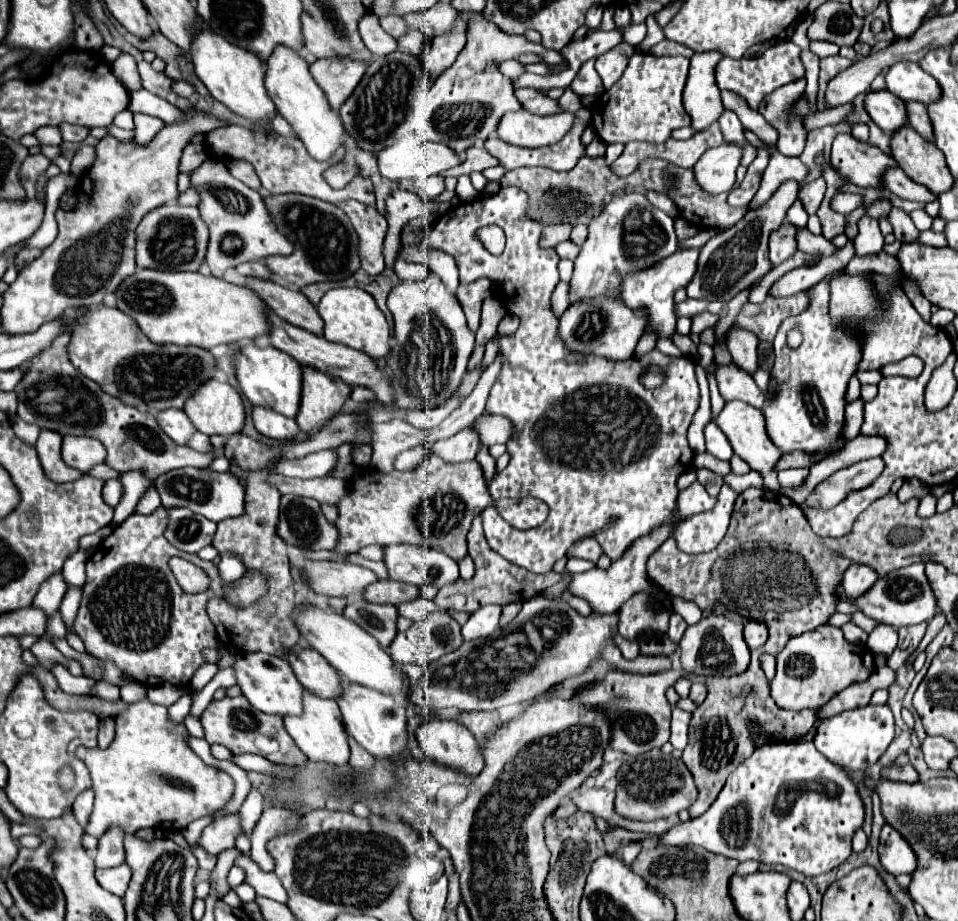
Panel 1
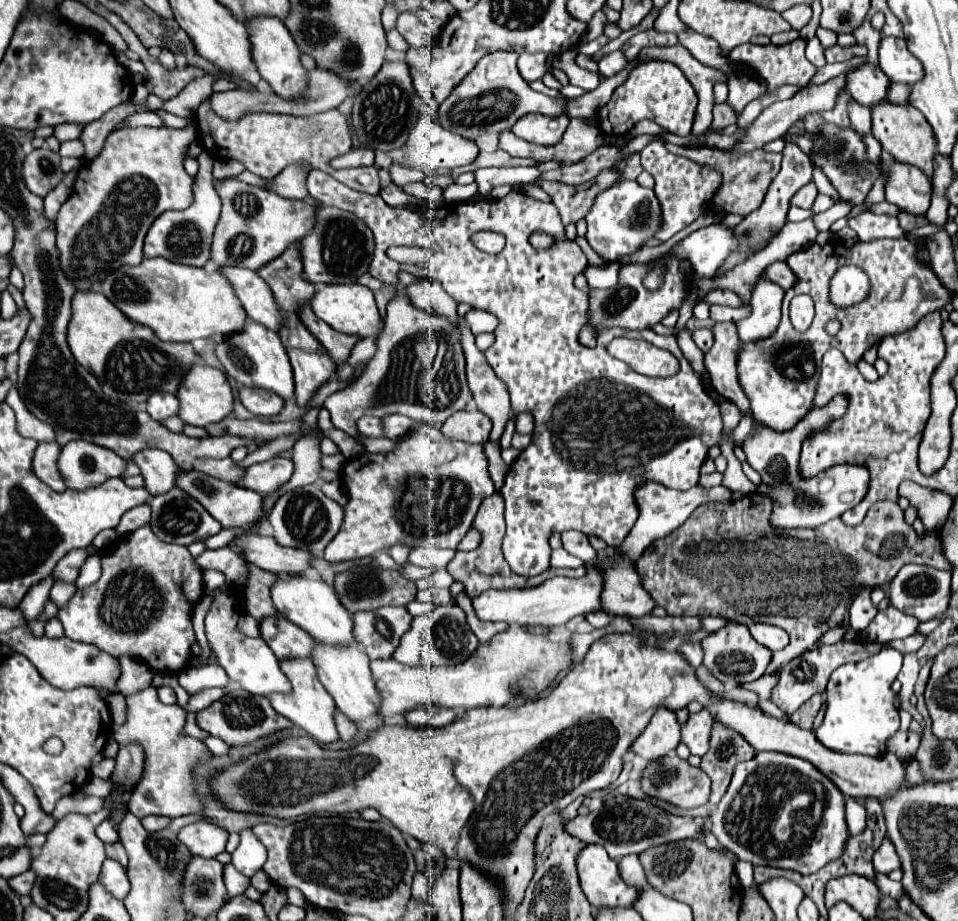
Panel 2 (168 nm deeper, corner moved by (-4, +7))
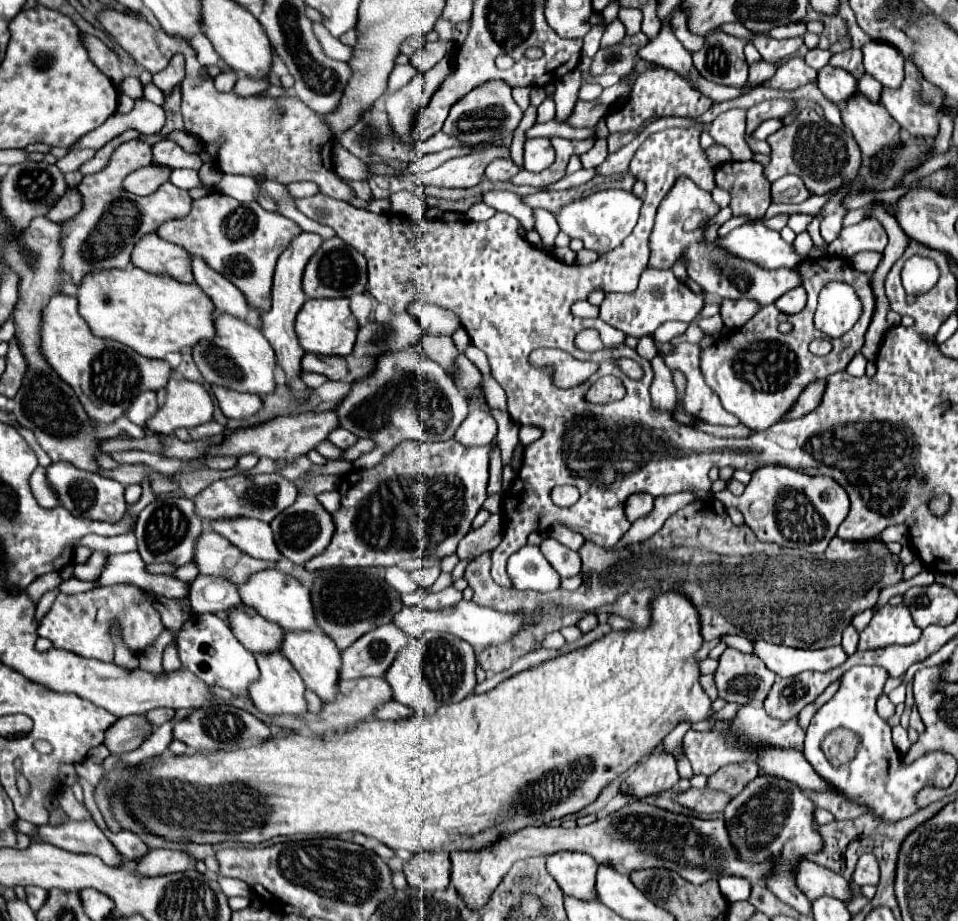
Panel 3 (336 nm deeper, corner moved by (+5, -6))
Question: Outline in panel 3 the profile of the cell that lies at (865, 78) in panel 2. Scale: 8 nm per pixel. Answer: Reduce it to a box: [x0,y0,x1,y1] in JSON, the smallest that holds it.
[817,66,857,106]

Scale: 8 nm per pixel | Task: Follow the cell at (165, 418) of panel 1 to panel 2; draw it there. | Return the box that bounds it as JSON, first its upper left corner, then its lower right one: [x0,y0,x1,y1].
[146,391,178,421]

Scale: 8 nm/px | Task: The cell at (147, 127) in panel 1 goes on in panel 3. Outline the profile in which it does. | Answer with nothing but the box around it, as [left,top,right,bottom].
[167,132,201,152]

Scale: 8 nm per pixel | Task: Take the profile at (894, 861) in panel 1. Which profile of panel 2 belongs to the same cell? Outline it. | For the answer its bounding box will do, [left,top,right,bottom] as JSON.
[872,839,900,873]

